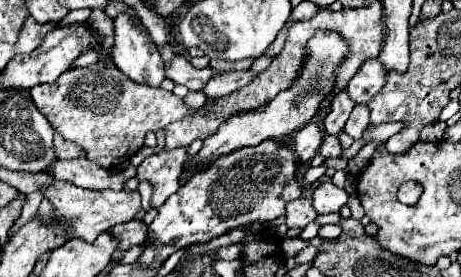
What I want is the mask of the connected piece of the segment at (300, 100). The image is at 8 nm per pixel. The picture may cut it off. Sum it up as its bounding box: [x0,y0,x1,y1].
[191,34,347,164]

